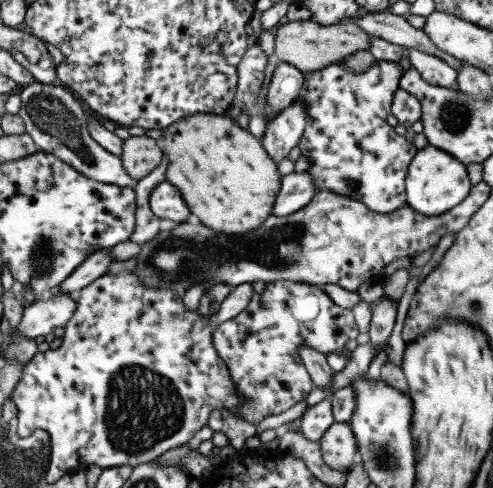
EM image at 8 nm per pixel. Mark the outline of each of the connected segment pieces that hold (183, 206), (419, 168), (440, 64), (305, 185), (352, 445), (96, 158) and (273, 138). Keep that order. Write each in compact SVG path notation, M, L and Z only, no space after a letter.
M168 181L158 183L150 194L149 207L158 218L167 218L175 223L191 221L190 207L176 186Z
M426 145L417 149L405 178L407 205L426 216L438 216L452 210L469 195L473 186L468 179L466 167L452 154L436 146Z
M408 47L408 49L410 66L421 74L421 78L425 82L432 86L440 86L459 92L457 70L454 70L452 66L436 55L420 52L416 48Z
M292 172L282 177L282 184L276 201L274 201L274 209L272 215L286 216L294 212L298 212L304 208L318 192L314 178L308 172Z
M335 423L318 441L324 463L332 470L349 471L356 463L358 442L349 423Z
M36 82L24 86L19 94L21 104L18 114L24 121L26 133L34 139L39 150L46 151L70 164L74 170L86 178L98 180L120 187L132 187L136 190L136 181L128 176L118 155L102 148L88 132L86 107L68 88L62 84L46 85Z
M297 98L296 102L286 106L268 126L264 126L261 143L276 164L284 160L290 154L290 150L297 146L305 126L306 104L302 98Z

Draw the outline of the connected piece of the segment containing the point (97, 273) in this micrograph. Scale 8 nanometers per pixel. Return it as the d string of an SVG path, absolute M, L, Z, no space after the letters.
M102 249L92 253L86 260L62 281L62 285L55 288L55 292L70 292L78 294L82 288L88 286L92 281L104 276L112 263L112 250Z

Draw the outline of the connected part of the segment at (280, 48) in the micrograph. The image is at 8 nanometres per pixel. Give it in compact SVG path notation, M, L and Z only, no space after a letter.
M310 20L284 24L284 26L275 28L274 31L274 56L280 61L287 62L300 69L300 71L306 71L307 73L348 58L362 49L370 51L370 39L372 39L370 34L366 34L357 25L342 23L323 26Z

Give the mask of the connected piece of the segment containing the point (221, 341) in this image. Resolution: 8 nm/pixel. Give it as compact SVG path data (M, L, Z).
M287 280L265 283L262 292L254 293L242 313L214 326L212 335L214 348L222 358L222 362L226 364L230 380L234 382L234 386L238 386L238 394L244 398L238 407L229 411L234 416L244 418L245 422L257 426L268 416L290 410L294 404L305 400L314 388L314 382L298 353L298 346L310 346L324 355L332 352L341 353L346 342L356 339L358 334L352 309L338 306L321 287Z

